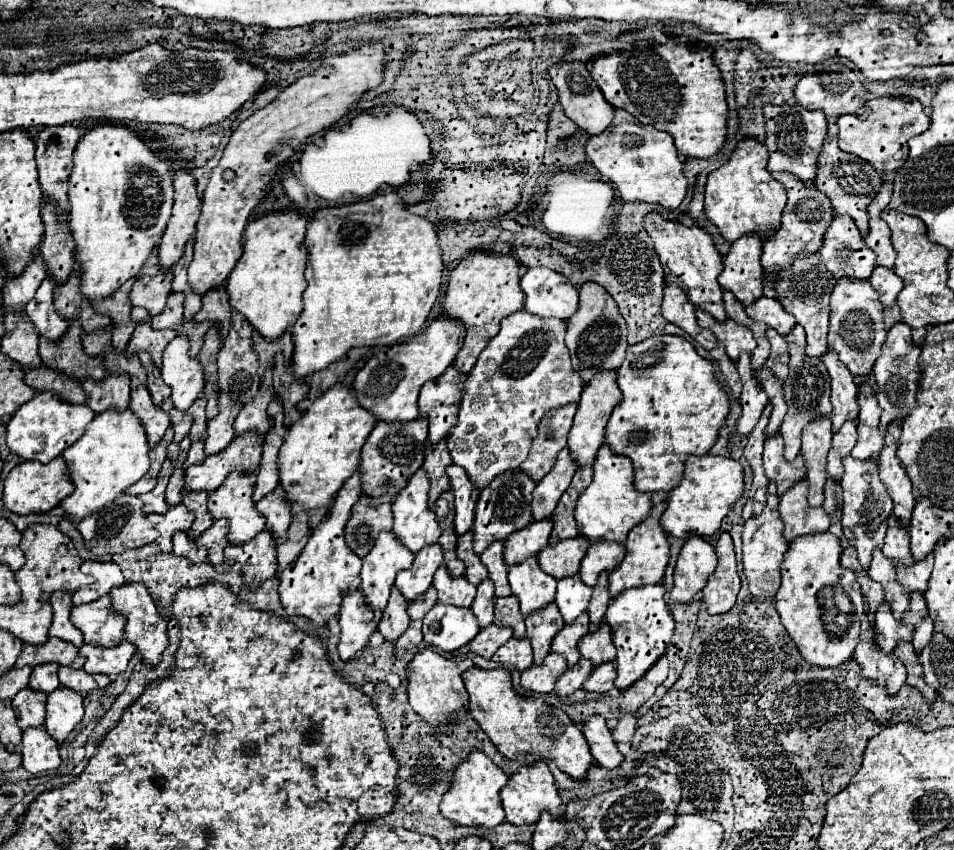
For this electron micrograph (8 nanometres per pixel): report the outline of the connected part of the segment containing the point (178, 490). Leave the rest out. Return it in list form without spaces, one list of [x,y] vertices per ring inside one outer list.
[[[181,464],[175,468],[171,480],[169,480],[169,486],[167,486],[167,504],[169,506],[175,506],[181,502],[183,498],[183,484],[185,484],[185,470],[181,468]]]

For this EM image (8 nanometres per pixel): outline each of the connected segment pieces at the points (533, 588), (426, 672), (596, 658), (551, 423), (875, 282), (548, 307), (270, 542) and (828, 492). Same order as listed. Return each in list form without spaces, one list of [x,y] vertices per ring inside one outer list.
[[[529,556],[529,560],[523,560],[521,564],[511,566],[509,584],[511,584],[513,594],[521,602],[523,616],[529,616],[531,612],[535,612],[555,600],[557,578],[545,574],[539,568],[537,556]]]
[[[431,648],[419,650],[407,666],[407,694],[411,708],[435,728],[447,724],[453,710],[467,704],[467,690],[463,686],[461,674],[471,666],[473,666],[471,660],[451,662]]]
[[[601,624],[597,632],[589,632],[579,640],[579,652],[583,658],[591,660],[595,666],[615,660],[615,646],[611,640],[609,624]]]
[[[563,404],[545,412],[539,424],[539,434],[533,438],[527,460],[521,468],[533,476],[533,480],[541,480],[553,466],[557,452],[567,446],[567,434],[573,426],[577,404]]]
[[[875,266],[873,274],[869,276],[869,282],[881,294],[883,306],[893,306],[897,300],[897,294],[903,288],[903,280],[891,268],[883,268],[883,266]]]
[[[529,268],[521,278],[521,288],[527,296],[525,310],[531,314],[569,320],[577,312],[577,288],[551,268]]]
[[[263,530],[249,544],[227,544],[225,556],[241,566],[247,588],[253,588],[277,574],[275,546],[277,542],[269,536],[269,530]]]
[[[827,480],[825,484],[825,502],[823,508],[831,516],[831,532],[841,540],[841,546],[847,548],[847,538],[843,536],[841,528],[841,516],[843,516],[843,496],[841,496],[841,486],[835,480]]]

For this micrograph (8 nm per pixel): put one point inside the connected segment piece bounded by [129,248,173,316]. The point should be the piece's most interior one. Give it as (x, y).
(153, 285)

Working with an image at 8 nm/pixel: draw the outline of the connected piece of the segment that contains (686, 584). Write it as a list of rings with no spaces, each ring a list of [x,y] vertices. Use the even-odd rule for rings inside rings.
[[[691,536],[675,566],[675,586],[671,590],[671,600],[679,604],[691,604],[707,584],[707,578],[717,566],[715,548],[701,536]]]

